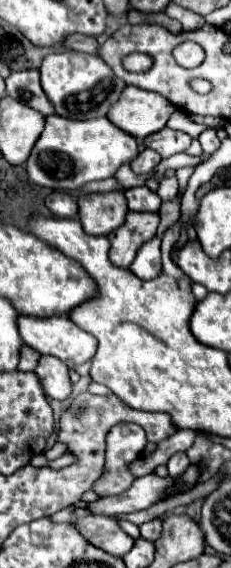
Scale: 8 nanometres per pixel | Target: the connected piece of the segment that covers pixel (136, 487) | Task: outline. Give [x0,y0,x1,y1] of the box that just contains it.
[89,473,189,517]

